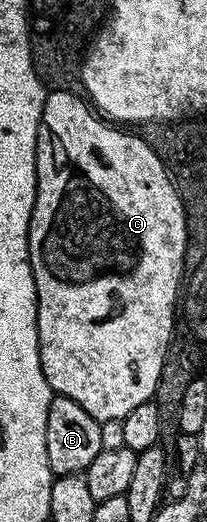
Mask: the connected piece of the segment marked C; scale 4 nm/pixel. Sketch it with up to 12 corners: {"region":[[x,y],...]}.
{"region":[[48,91],[39,357],[97,421],[154,397],[187,216],[142,135]]}

